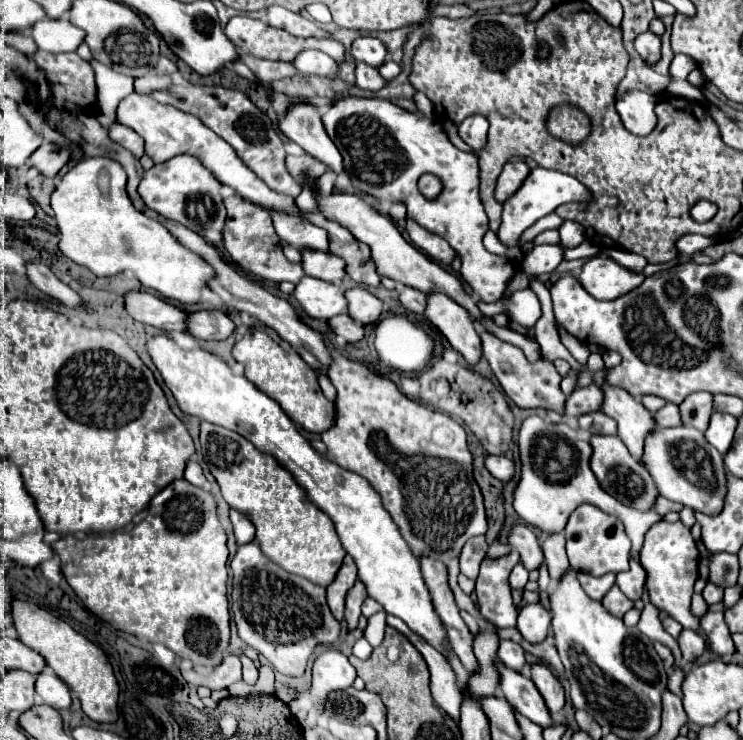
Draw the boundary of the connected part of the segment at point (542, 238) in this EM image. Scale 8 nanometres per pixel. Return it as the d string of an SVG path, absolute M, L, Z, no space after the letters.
M546 230L546 232L540 232L534 240L532 240L534 244L558 244L560 242L560 234L558 234L558 230Z

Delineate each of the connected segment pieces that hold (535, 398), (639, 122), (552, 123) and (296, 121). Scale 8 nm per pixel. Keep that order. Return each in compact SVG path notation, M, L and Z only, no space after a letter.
M482 330L480 338L482 338L482 352L484 352L486 360L490 362L490 368L494 372L494 376L498 378L500 386L504 388L508 398L512 398L512 402L518 408L548 408L548 410L558 412L560 416L564 414L564 400L566 400L566 396L560 390L562 376L556 372L552 362L540 358L538 362L530 364L524 358L524 352L518 346L512 346L508 342L496 338L492 332Z
M626 92L624 96L618 96L616 110L626 130L630 130L636 136L650 134L656 126L656 114L654 114L656 102L658 98L646 92Z
M560 104L550 110L546 118L546 130L566 144L580 144L590 134L590 120L576 106Z
M302 102L292 104L288 112L278 118L276 126L286 138L302 146L310 156L324 162L334 172L342 168L342 154L326 134L326 128L322 124L316 106L302 104Z

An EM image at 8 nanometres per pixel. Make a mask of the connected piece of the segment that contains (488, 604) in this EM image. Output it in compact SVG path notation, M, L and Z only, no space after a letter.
M510 552L502 558L484 558L480 564L480 576L476 580L478 610L498 628L516 626L518 612L510 596L508 574L518 564L518 560L518 554Z

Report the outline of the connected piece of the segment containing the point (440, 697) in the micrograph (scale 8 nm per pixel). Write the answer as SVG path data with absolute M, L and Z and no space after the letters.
M388 616L388 626L402 632L418 648L418 652L424 656L424 660L426 660L426 664L430 668L430 674L432 674L432 678L430 678L432 698L458 724L458 720L460 720L460 704L464 700L464 694L462 694L462 688L460 688L460 684L456 680L456 674L452 672L450 664L446 662L446 658L440 652L436 652L424 638L414 634L400 618Z

